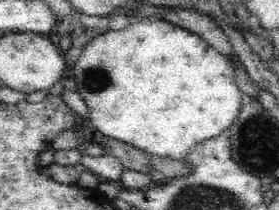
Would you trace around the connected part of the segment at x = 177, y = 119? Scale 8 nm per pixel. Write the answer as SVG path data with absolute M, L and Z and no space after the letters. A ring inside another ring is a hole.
M135 22L135 24L131 24L131 26L123 28L123 30L106 31L105 34L97 36L97 38L83 48L83 53L75 62L75 66L73 66L73 72L78 86L77 91L88 106L88 116L94 128L106 137L130 144L142 150L150 157L167 157L180 161L183 160L197 143L217 137L224 130L229 131L242 107L242 90L236 83L234 68L229 64L226 57L222 53L217 52L215 48L211 47L198 35L188 32L188 30L183 30L179 25L173 26L169 22L167 24L165 22Z

